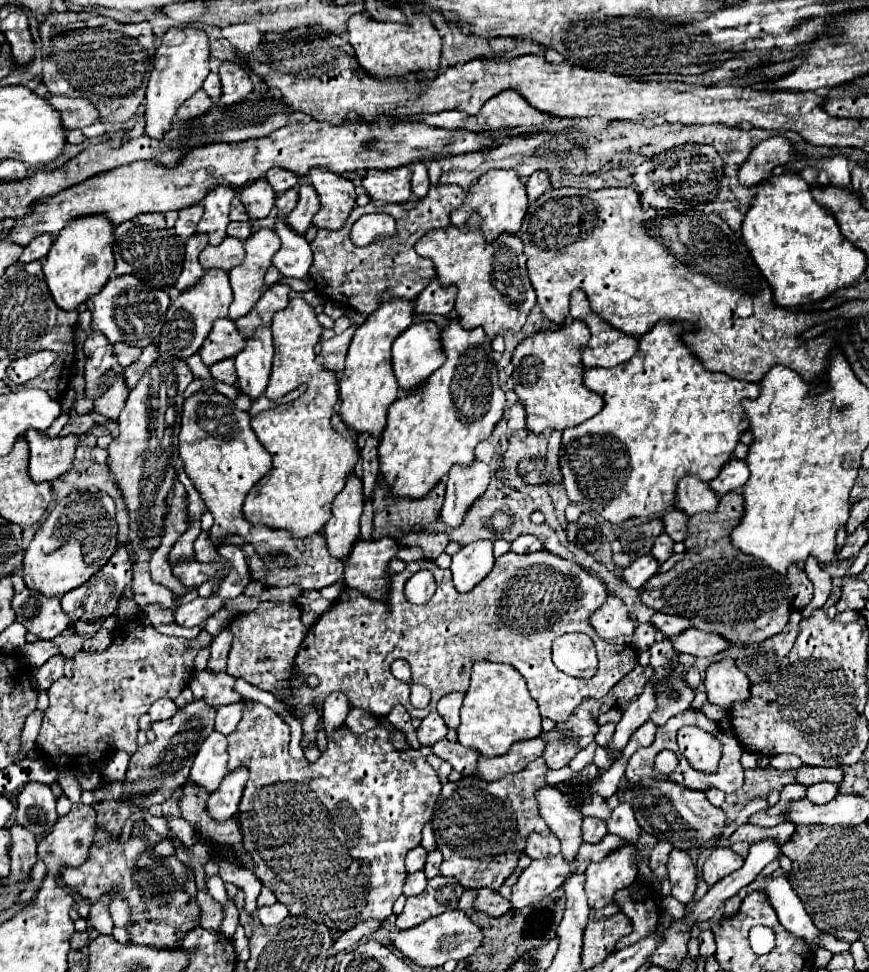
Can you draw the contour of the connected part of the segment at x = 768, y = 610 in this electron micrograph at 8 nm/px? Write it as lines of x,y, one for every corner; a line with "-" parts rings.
725,493
715,513
699,513
689,519
691,531
685,541
691,551
683,561
665,573
655,573
641,589
641,601
661,613
689,617
695,629
715,631
731,643
761,643
789,621
791,611
805,607
813,597
813,583
805,571
791,565
787,575
775,573
753,557
731,547
729,531
739,523
743,513
741,493

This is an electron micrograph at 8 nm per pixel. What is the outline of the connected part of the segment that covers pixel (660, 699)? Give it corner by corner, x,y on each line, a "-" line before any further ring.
677,673
663,679
657,685
657,711
651,715
651,721
655,725
665,725
667,719
671,719
677,713
683,713
691,707
695,693
685,683
685,679

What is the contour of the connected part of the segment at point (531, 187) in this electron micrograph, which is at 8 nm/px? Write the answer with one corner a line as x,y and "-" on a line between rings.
535,171
529,179
527,179
527,195
529,195
529,201
535,201
539,195
543,195
551,185
547,185
547,177
549,173
547,171

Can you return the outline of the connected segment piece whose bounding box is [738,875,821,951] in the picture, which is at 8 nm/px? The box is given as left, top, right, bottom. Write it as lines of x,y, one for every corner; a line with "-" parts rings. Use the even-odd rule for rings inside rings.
783,875
763,879
763,881
753,881
753,883
743,887
738,892
738,896
744,899
752,891
762,889
767,893
773,909
777,911
777,917
779,917
779,923
783,925
783,929
787,929
797,939
803,939
813,951
817,951
819,949
817,941
819,941
821,931
813,925
811,917
807,915
801,899
795,895
789,881

